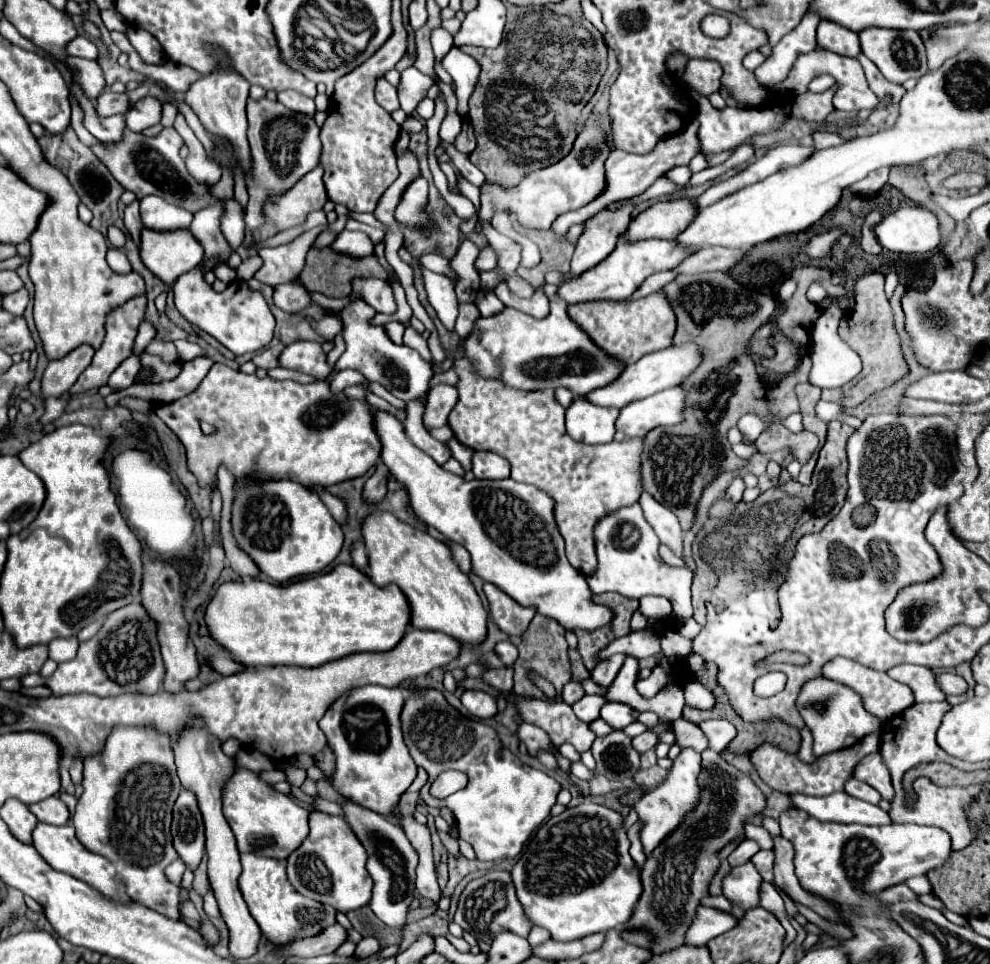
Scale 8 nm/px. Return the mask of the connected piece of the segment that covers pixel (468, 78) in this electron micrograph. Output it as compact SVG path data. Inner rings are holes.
M453 47L453 49L441 59L441 65L443 65L443 69L445 69L447 73L451 73L453 81L455 81L455 85L457 85L457 91L455 91L455 93L457 93L457 99L459 99L457 113L459 113L461 117L465 117L465 115L467 115L467 99L469 99L469 95L471 95L473 89L475 89L477 75L479 75L481 67L479 67L479 63L477 63L473 57L461 53L457 47Z

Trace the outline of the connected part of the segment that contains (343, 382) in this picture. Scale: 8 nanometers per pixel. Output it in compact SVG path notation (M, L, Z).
M345 369L345 371L339 371L333 381L331 381L331 391L333 393L339 393L343 391L345 387L351 387L353 385L365 385L367 383L365 377L357 371L351 371L351 369Z

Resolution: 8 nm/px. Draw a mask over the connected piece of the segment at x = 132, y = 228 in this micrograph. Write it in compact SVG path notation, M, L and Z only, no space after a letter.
M135 199L133 203L129 203L125 207L125 215L123 215L123 221L125 221L125 227L127 231L131 233L133 241L139 243L139 231L141 231L141 217L139 217L139 199Z

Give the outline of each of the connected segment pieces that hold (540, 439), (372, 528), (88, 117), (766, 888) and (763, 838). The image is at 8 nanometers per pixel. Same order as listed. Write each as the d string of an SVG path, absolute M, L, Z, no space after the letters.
M455 359L453 369L459 377L457 391L459 401L449 413L451 429L455 433L455 439L471 447L473 451L491 451L501 457L505 457L511 463L511 477L521 483L531 483L539 487L541 491L549 493L555 501L555 521L565 541L566 556L569 563L581 571L583 575L591 575L597 569L597 553L593 547L593 527L597 525L597 519L603 519L605 515L619 511L621 507L635 503L641 495L641 449L643 439L627 439L623 443L611 441L607 445L585 445L573 441L563 423L565 409L555 401L553 389L545 391L517 391L511 387L505 387L501 381L483 379L475 375L465 359Z
M391 513L369 515L363 525L363 537L365 537L367 555L369 555L369 573L371 573L373 583L377 583L379 587L393 583L405 593L409 609L411 609L413 627L441 631L441 633L457 639L463 647L465 645L477 647L487 639L487 611L485 611L479 595L475 593L469 577L463 571L459 571L459 567L451 559L449 549L441 541L433 539L429 533L425 533L421 529L415 529L409 523L399 521Z
M73 85L73 93L77 95L83 111L85 111L85 129L97 137L103 143L119 143L125 133L125 115L113 115L113 117L97 117L93 103L79 91L77 85Z
M763 881L763 883L761 883L761 889L759 889L759 899L761 899L761 905L763 905L765 909L769 909L771 913L775 913L777 919L781 921L781 925L785 927L787 935L785 935L783 947L787 947L787 945L795 939L795 929L793 929L791 923L789 923L789 917L787 917L787 913L785 913L785 909L783 909L783 899L781 899L775 883Z
M745 823L745 835L753 841L757 841L763 849L773 849L773 841L771 841L771 835L765 827L757 827L753 823Z

